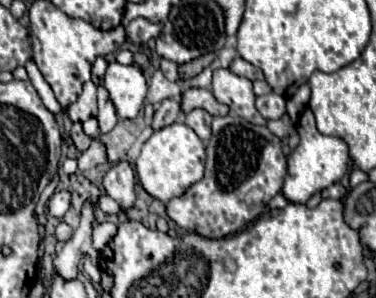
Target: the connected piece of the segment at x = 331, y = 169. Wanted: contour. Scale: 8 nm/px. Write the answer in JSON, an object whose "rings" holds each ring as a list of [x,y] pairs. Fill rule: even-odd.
{"rings":[[[309,108],[301,112],[297,122],[297,132],[301,142],[287,158],[289,166],[287,166],[287,176],[283,184],[283,194],[291,202],[307,202],[315,192],[321,192],[323,188],[339,182],[347,172],[351,158],[349,158],[349,146],[341,138],[325,136],[317,130],[313,112]]]}

